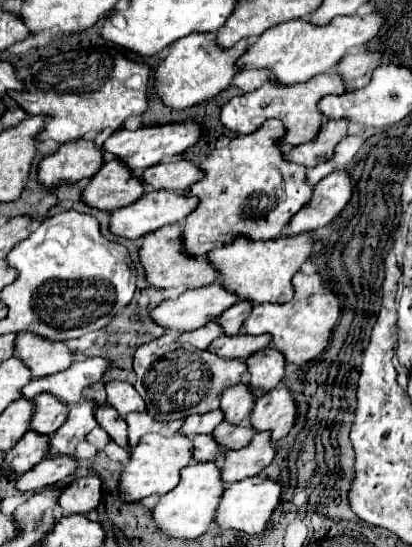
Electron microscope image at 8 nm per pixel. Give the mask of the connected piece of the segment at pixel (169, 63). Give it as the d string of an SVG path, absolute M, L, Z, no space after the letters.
M189 34L187 38L173 42L165 60L157 64L153 94L161 98L165 106L175 110L189 108L203 100L209 100L231 84L233 76L239 72L239 68L235 66L237 62L235 58L239 58L245 52L245 48L247 48L247 40L241 40L233 48L225 50L219 48L215 44L215 38L209 34Z

